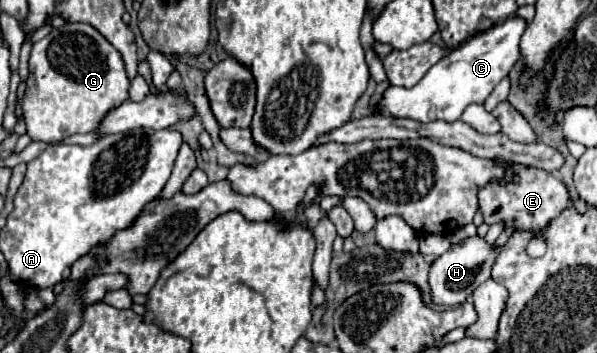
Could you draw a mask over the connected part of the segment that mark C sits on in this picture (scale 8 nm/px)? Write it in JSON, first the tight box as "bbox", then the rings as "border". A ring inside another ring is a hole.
{"bbox":[377,16,527,124],"border":[[[519,16],[507,18],[503,24],[495,24],[493,28],[473,36],[465,46],[443,56],[413,88],[389,86],[377,108],[381,108],[383,116],[413,118],[421,120],[423,124],[433,120],[459,120],[469,104],[483,104],[491,90],[509,74],[509,70],[521,58],[519,40],[525,28],[527,22]]]}

